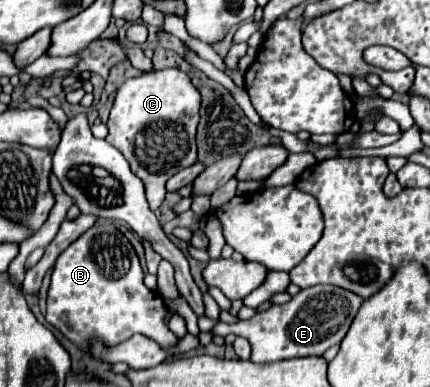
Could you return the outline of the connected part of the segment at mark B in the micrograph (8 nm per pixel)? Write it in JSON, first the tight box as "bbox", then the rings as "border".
{"bbox":[46,222,178,350],"border":[[[112,222],[96,224],[58,256],[48,290],[46,320],[84,350],[88,350],[88,342],[94,336],[102,338],[108,346],[116,346],[134,334],[144,334],[170,348],[178,338],[164,322],[168,314],[166,302],[158,292],[148,290],[142,278],[144,274],[138,256],[128,238],[122,232],[118,234],[118,228]]]}

